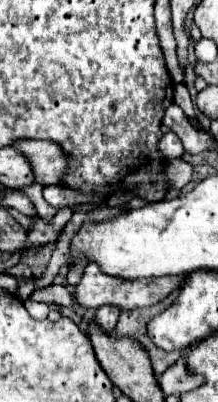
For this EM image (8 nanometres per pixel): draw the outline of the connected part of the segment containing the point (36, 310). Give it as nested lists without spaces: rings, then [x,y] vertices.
[[[28,299],[26,303],[24,303],[24,307],[26,307],[26,311],[34,317],[34,319],[46,319],[48,317],[48,305],[44,305],[44,303],[36,303],[36,301],[32,301],[32,299]]]

